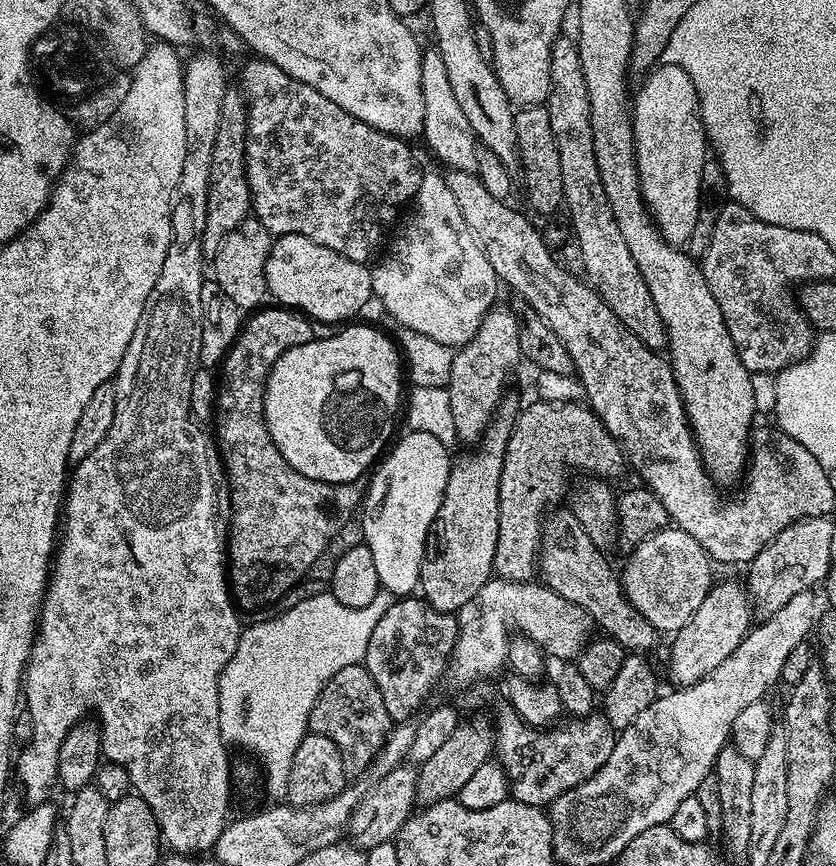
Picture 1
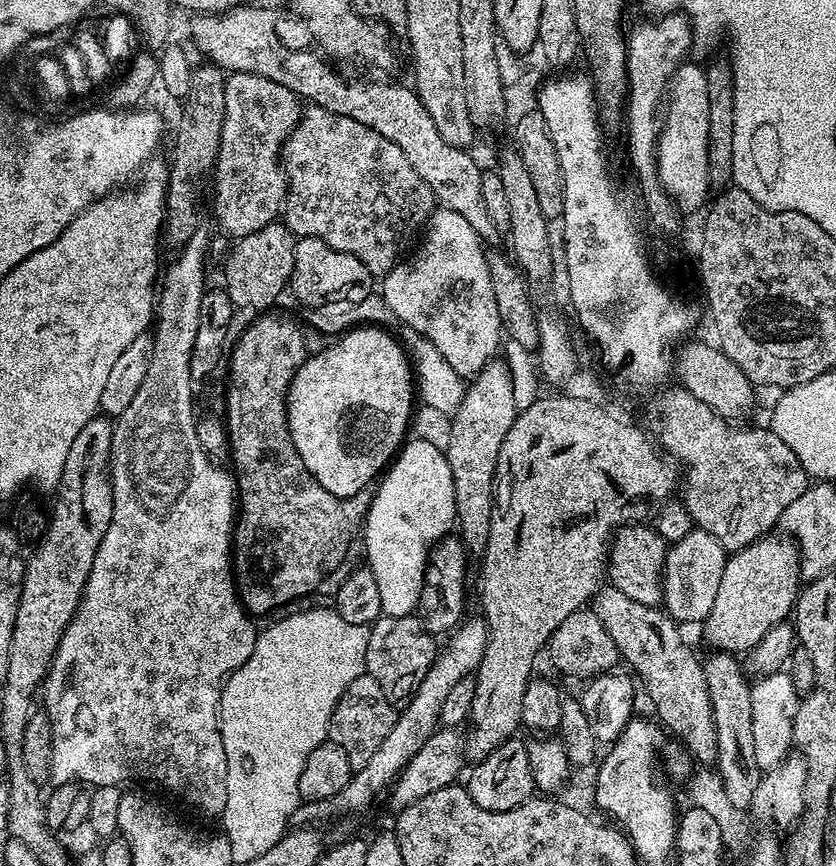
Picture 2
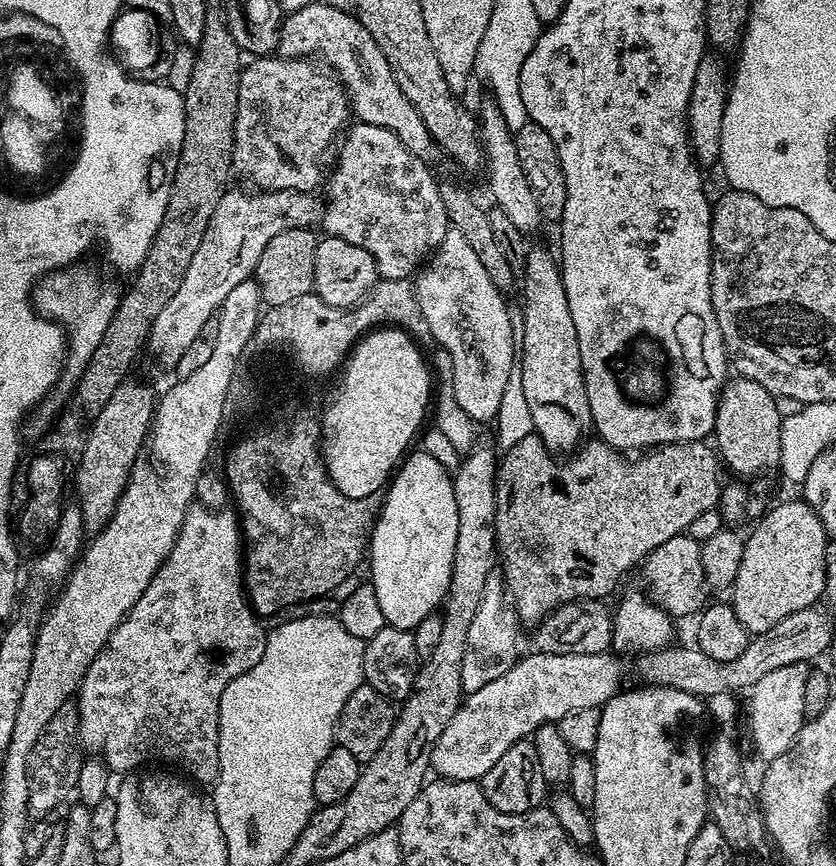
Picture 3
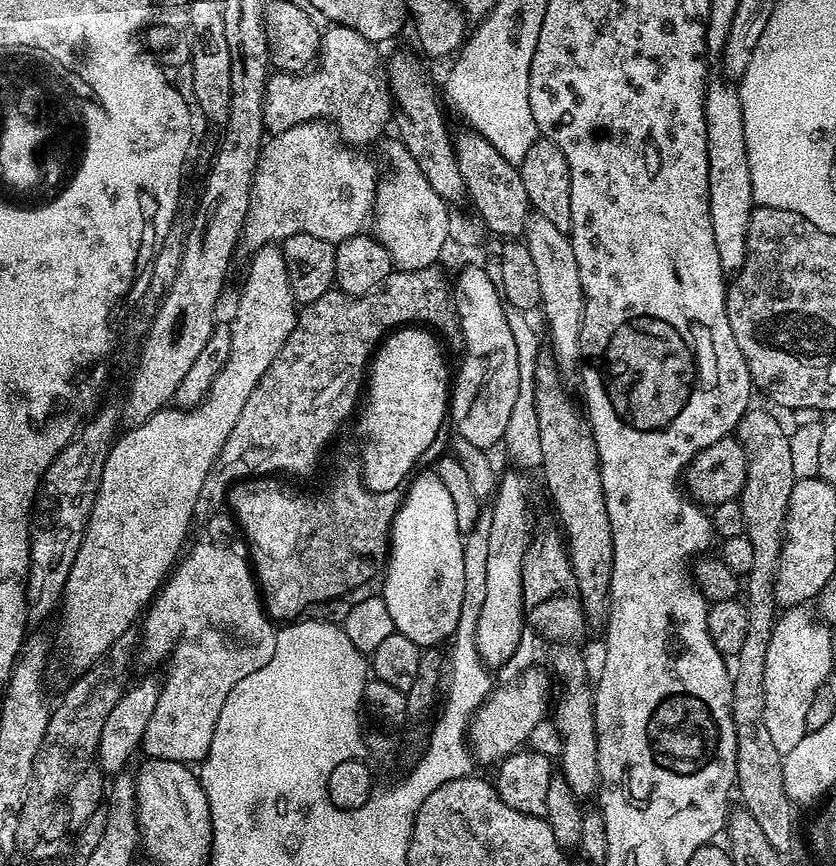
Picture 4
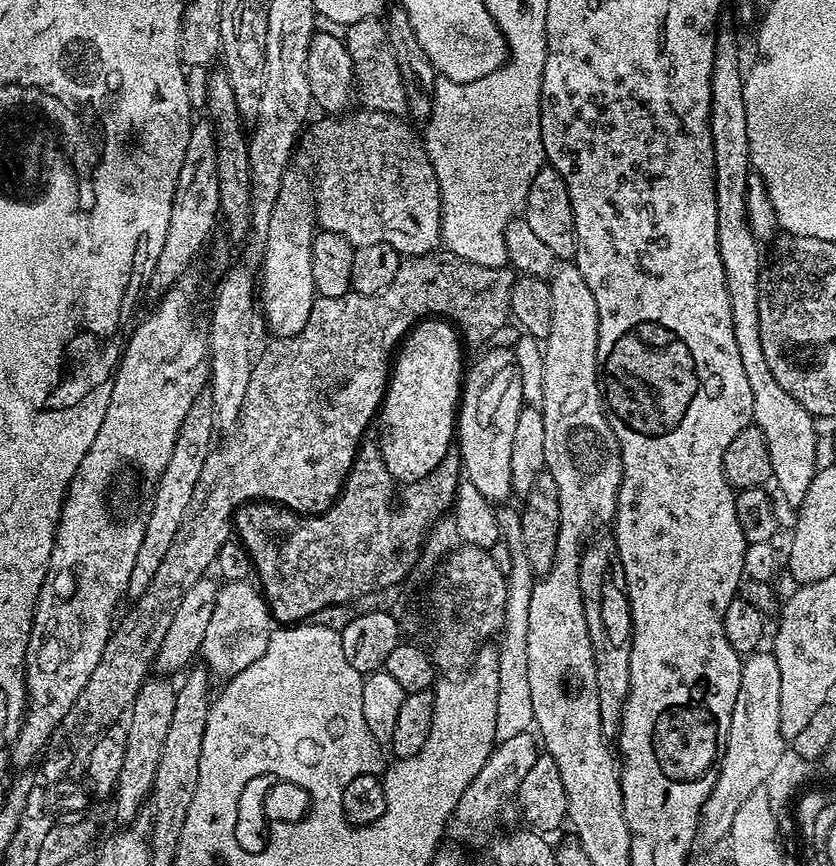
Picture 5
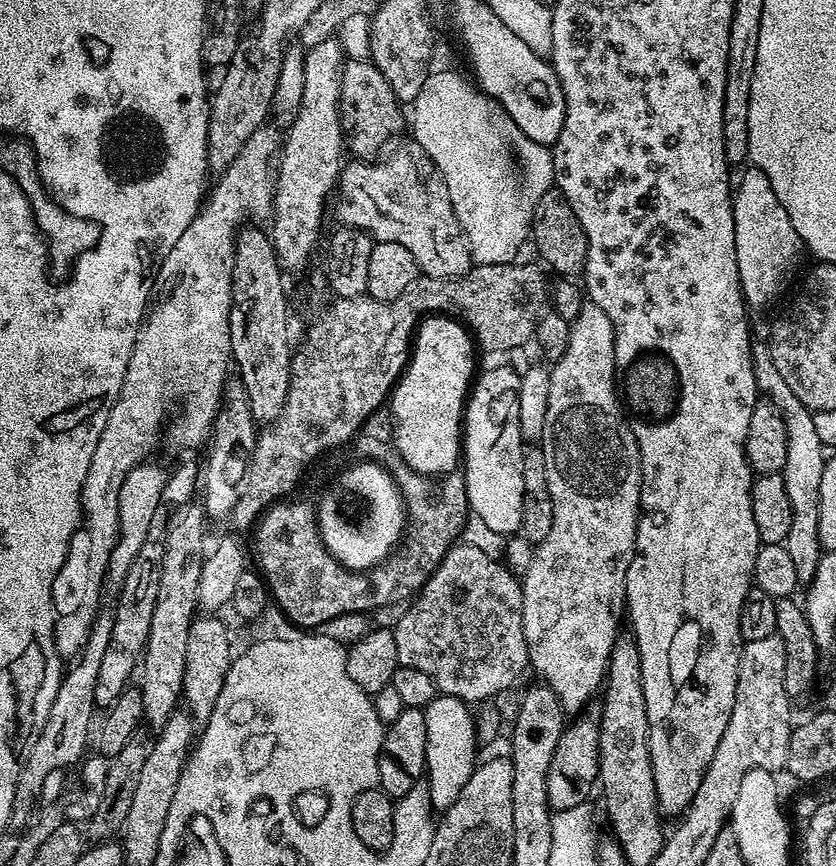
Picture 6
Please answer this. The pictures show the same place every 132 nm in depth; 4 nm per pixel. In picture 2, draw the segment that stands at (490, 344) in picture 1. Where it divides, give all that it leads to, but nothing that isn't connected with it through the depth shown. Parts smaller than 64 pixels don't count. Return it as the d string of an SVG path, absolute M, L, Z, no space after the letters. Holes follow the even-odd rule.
M493 358L478 375L471 377L470 383L465 387L461 404L455 412L451 413L450 446L446 450L446 455L450 466L450 474L454 478L456 524L458 525L459 539L464 541L464 547L472 554L483 553L488 541L496 490L498 450L502 450L502 442L506 442L506 434L510 434L510 426L514 426L517 411L514 406L514 382L511 381L510 370L503 359Z

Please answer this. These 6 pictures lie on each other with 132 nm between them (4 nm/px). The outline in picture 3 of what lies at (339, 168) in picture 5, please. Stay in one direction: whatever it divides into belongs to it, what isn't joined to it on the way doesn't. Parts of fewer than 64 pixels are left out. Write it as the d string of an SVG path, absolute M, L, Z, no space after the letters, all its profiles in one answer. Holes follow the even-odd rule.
M229 190L222 194L214 214L210 214L206 234L202 234L202 243L194 253L174 298L170 298L158 318L154 318L146 348L168 370L175 369L178 358L186 354L194 338L198 338L198 334L213 323L222 302L226 302L226 294L230 294L238 282L249 279L255 273L258 258L262 258L262 250L266 250L266 242L270 242L270 238L278 238L284 230L312 228L321 223L322 204L311 192L247 191Z

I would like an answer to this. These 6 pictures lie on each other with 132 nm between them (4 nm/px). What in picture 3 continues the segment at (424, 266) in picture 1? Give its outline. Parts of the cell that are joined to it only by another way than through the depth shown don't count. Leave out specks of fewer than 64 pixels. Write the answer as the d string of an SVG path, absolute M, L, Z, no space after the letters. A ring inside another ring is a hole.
M449 227L427 268L428 272L421 271L415 277L416 297L435 343L450 352L454 398L475 422L495 421L498 406L502 406L502 390L506 390L510 370L518 360L514 330L510 330L509 301L490 282L490 274L486 274L462 230Z

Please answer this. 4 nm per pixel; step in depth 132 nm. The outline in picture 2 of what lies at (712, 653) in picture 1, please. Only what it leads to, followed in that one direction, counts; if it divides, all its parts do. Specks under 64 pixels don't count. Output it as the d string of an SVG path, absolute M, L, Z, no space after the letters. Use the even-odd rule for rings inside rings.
M776 535L763 536L725 559L714 606L702 622L709 649L751 653L771 628L785 623L793 615L796 595L802 587L800 552L791 539Z

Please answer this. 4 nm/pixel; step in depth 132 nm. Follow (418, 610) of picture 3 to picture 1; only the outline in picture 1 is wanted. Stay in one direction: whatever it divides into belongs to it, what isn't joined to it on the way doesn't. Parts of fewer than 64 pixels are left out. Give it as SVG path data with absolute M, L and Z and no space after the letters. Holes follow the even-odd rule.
M405 431L403 435L371 473L372 481L367 481L362 501L363 543L374 554L374 570L378 570L381 589L396 598L411 597L419 589L426 538L438 506L442 506L453 461L448 456L449 449L438 438L421 432Z

